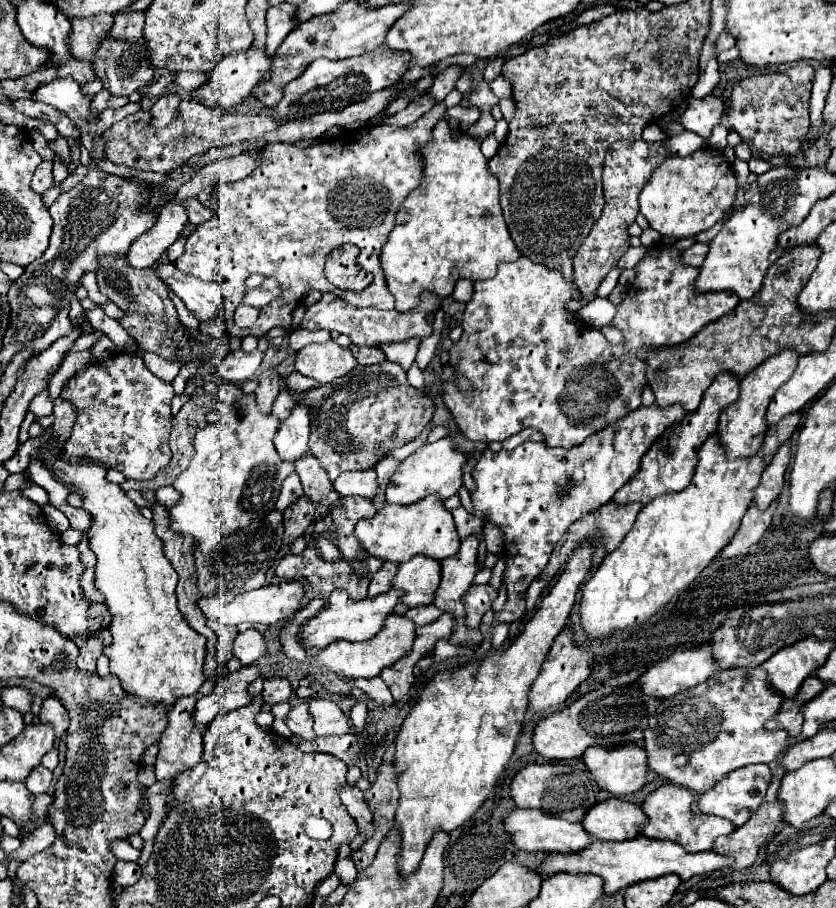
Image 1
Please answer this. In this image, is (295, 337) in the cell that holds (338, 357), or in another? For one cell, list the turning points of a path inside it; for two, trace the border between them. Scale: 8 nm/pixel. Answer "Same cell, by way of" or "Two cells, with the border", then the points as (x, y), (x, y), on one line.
Two cells, with the border (296, 354), (302, 348), (305, 348), (310, 344), (324, 344), (324, 342), (328, 342), (328, 340), (332, 339)

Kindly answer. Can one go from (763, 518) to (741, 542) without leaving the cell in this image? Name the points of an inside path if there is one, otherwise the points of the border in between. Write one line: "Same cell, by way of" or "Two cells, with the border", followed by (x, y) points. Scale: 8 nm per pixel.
Same cell, by way of (755, 530)

